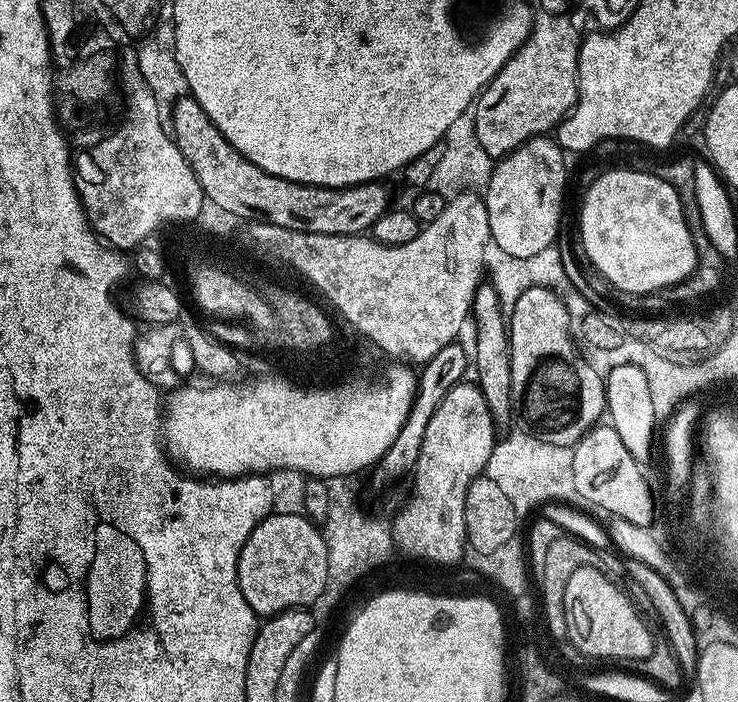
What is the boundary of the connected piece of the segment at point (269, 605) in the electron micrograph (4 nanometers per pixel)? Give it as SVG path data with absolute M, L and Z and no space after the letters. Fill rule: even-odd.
M273 511L271 514L264 517L258 522L258 526L254 526L254 530L250 534L250 538L246 538L246 546L242 546L240 557L238 558L238 586L242 590L242 598L246 598L246 602L256 611L257 617L267 618L269 616L277 616L279 612L286 612L289 610L304 610L312 604L319 597L323 597L324 587L326 586L326 542L324 541L321 529L317 527L313 521L309 520L307 516L301 513L284 514Z

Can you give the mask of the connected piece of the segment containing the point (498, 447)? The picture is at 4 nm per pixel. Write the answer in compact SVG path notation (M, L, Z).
M514 428L504 439L499 439L487 460L484 474L497 483L506 498L510 499L518 518L524 518L530 508L537 508L548 501L559 499L561 478L573 476L571 449L556 447L553 443L534 438L529 432Z

